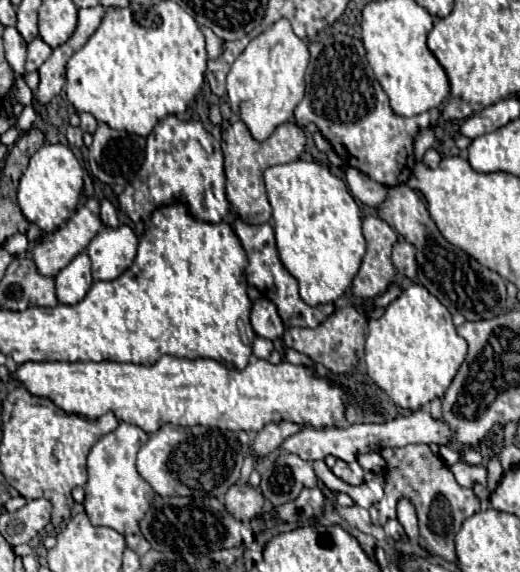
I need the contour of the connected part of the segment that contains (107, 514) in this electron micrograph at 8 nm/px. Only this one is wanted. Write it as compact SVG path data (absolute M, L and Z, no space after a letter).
M121 422L117 430L103 436L87 457L88 479L85 484L85 512L93 526L107 526L119 534L139 534L139 520L151 504L155 490L135 470L135 456L141 444L147 442L147 434L127 422Z

